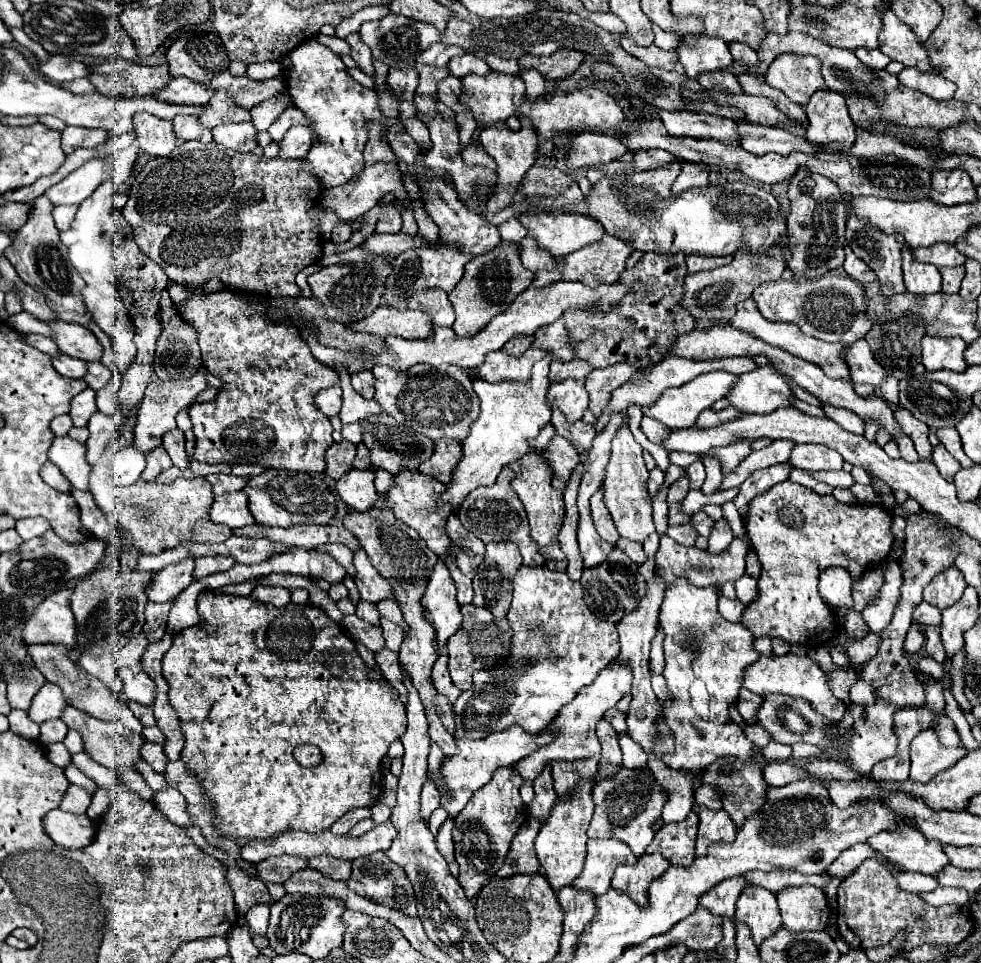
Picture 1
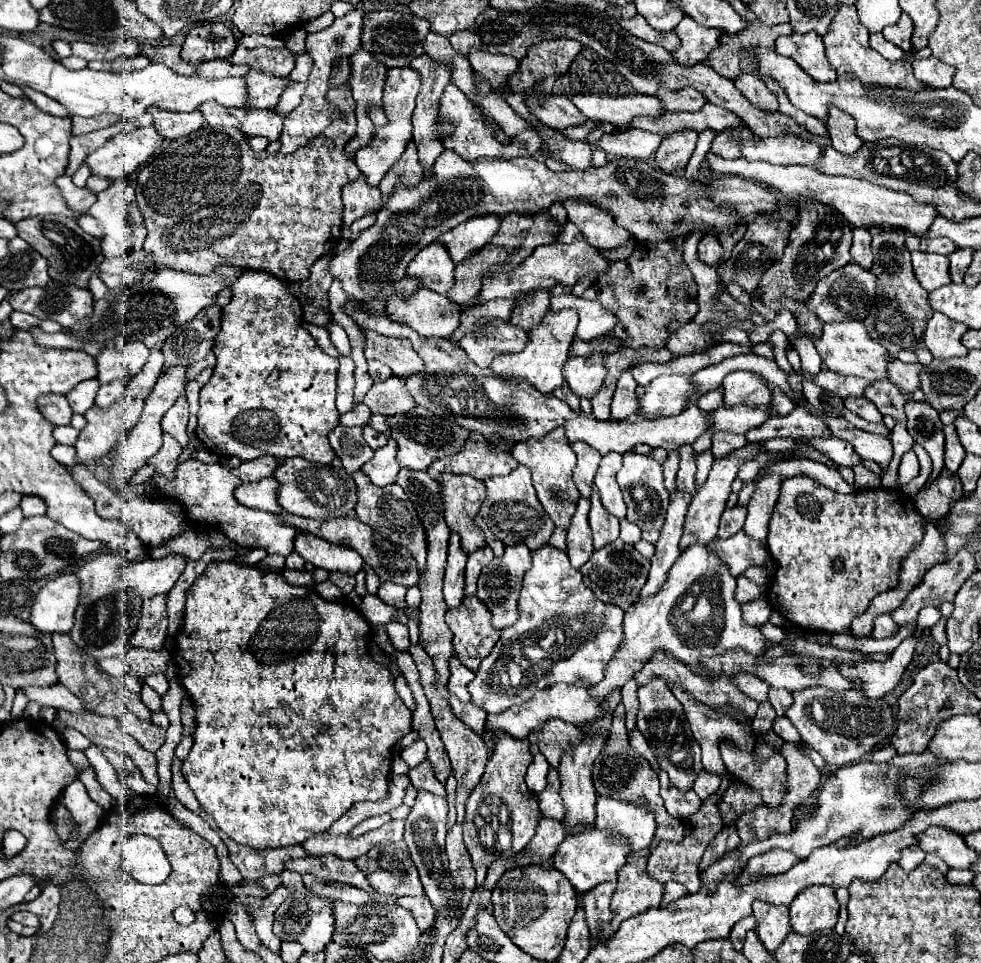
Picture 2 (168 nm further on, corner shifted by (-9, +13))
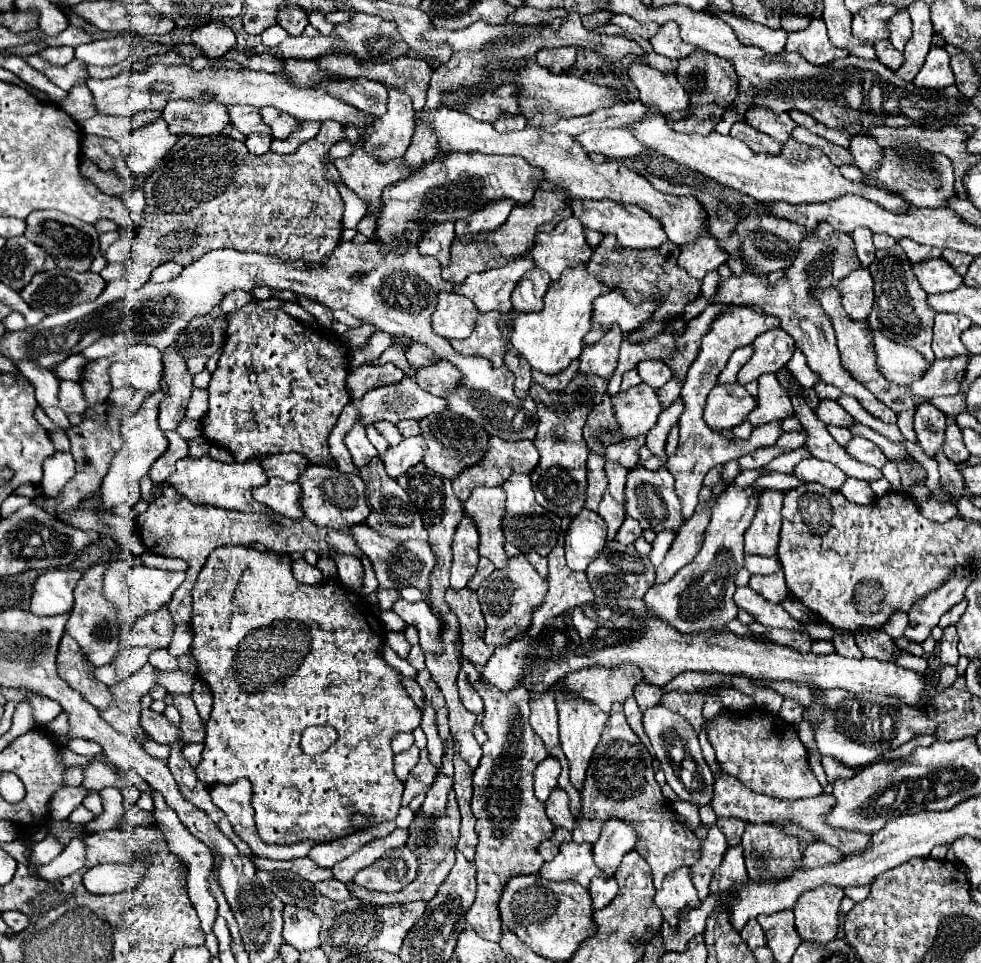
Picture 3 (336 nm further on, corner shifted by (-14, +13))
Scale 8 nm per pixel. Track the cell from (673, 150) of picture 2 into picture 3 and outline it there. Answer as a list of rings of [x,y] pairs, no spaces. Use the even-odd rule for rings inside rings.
[[[694,50],[688,58],[680,60],[674,76],[682,80],[682,84],[686,84],[686,92],[690,92],[690,110],[694,112],[694,116],[690,116],[690,120],[673,123],[673,130],[684,134],[697,133],[707,136],[714,130],[724,110],[738,94],[738,78],[736,78],[734,66],[728,60],[722,60],[714,54]]]

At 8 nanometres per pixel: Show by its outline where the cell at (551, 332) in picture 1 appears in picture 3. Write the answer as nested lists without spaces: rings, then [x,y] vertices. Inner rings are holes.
[[[612,290],[594,300],[592,320],[600,326],[618,324],[624,334],[638,330],[646,320],[650,320],[660,306],[660,298],[648,298],[642,304],[630,304],[622,292]]]

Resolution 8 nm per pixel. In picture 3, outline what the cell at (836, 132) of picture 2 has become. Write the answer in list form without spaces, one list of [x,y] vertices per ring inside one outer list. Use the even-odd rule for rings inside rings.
[[[852,138],[852,144],[848,148],[856,160],[856,166],[862,172],[874,172],[878,168],[878,160],[882,158],[882,148],[874,138]]]

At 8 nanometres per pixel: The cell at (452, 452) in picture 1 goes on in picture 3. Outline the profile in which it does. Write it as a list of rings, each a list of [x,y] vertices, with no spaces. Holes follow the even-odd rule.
[[[492,436],[490,440],[490,450],[486,452],[486,456],[476,464],[466,468],[456,480],[452,480],[454,486],[454,494],[460,498],[460,502],[466,502],[466,498],[470,496],[470,492],[478,486],[500,486],[502,482],[508,480],[510,474],[520,472],[520,474],[530,474],[536,464],[538,464],[538,450],[534,448],[532,440],[520,440],[520,442],[506,442],[498,436]]]

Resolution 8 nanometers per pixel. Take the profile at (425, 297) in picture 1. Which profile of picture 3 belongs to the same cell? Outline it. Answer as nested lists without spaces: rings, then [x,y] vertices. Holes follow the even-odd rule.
[[[448,220],[446,224],[436,224],[434,228],[426,228],[426,236],[422,238],[422,244],[418,244],[420,254],[434,256],[440,260],[442,266],[450,262],[450,246],[454,238],[454,222]]]

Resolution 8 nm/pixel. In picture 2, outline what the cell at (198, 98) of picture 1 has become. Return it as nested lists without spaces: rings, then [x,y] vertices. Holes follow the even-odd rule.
[[[209,60],[197,66],[197,76],[205,80],[217,80],[225,76],[245,76],[247,72],[249,72],[247,66],[233,66],[227,60]]]

